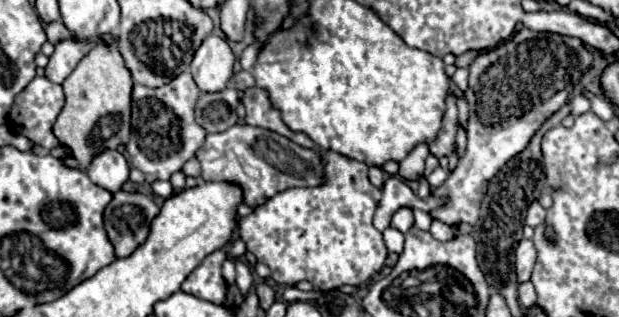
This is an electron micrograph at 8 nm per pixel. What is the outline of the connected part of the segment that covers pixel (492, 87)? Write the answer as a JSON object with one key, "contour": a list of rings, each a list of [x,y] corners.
{"contour":[[[529,28],[519,30],[513,40],[497,48],[481,52],[469,66],[469,88],[465,92],[469,104],[467,148],[447,180],[431,188],[431,196],[445,198],[445,204],[431,210],[429,216],[447,226],[457,226],[461,222],[473,226],[479,218],[479,204],[491,176],[519,154],[539,126],[567,102],[569,92],[591,66],[591,60],[591,52],[579,38],[535,32]]]}

